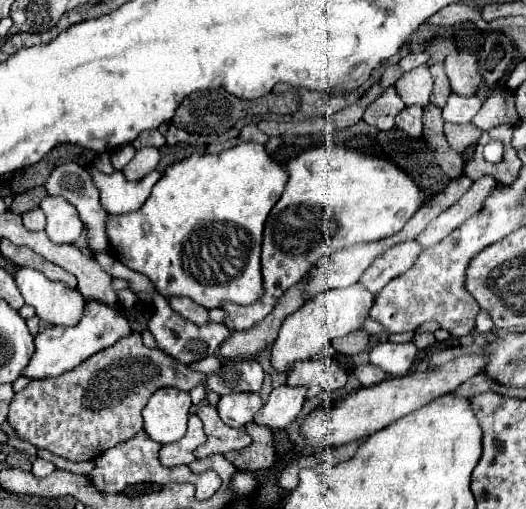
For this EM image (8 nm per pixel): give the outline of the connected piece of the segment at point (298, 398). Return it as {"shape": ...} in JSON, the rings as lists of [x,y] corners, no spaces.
{"shape":[[[282,385],[276,387],[268,401],[264,403],[262,411],[254,417],[258,425],[266,425],[272,429],[286,429],[302,411],[306,401],[306,387],[290,387]]]}

